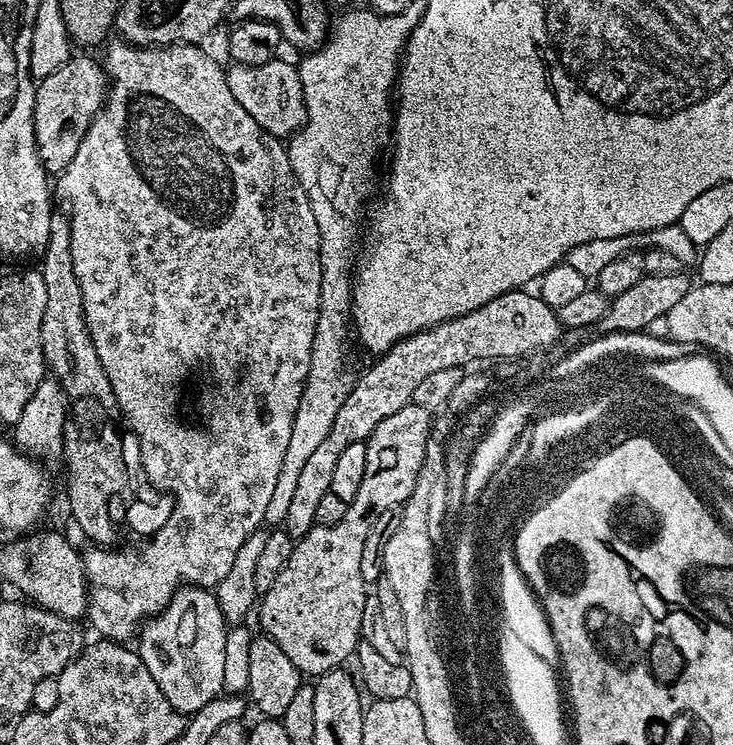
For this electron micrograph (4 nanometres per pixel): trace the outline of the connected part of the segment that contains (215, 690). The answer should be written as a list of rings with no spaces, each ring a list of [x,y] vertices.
[[[181,586],[170,602],[139,629],[138,651],[150,678],[158,682],[158,690],[179,712],[191,714],[202,710],[206,702],[224,692],[222,678],[226,662],[226,623],[215,591],[199,586]]]

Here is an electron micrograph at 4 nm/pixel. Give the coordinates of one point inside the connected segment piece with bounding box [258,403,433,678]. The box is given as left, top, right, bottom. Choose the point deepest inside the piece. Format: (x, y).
(314, 611)

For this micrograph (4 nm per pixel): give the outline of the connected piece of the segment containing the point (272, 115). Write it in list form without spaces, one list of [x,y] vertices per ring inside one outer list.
[[[284,58],[266,62],[262,66],[232,64],[226,72],[230,94],[242,105],[242,110],[258,122],[261,133],[277,138],[291,137],[293,132],[303,128],[306,114],[304,91],[300,81],[300,69],[295,63],[287,64]]]

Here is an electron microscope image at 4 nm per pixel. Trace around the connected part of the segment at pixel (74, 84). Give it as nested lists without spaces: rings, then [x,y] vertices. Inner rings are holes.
[[[73,55],[54,74],[39,81],[36,86],[34,106],[34,134],[40,165],[49,174],[59,174],[70,166],[78,146],[86,134],[92,119],[100,112],[108,95],[108,77],[101,61],[91,60],[91,55]],[[80,55],[80,56],[79,56]]]

